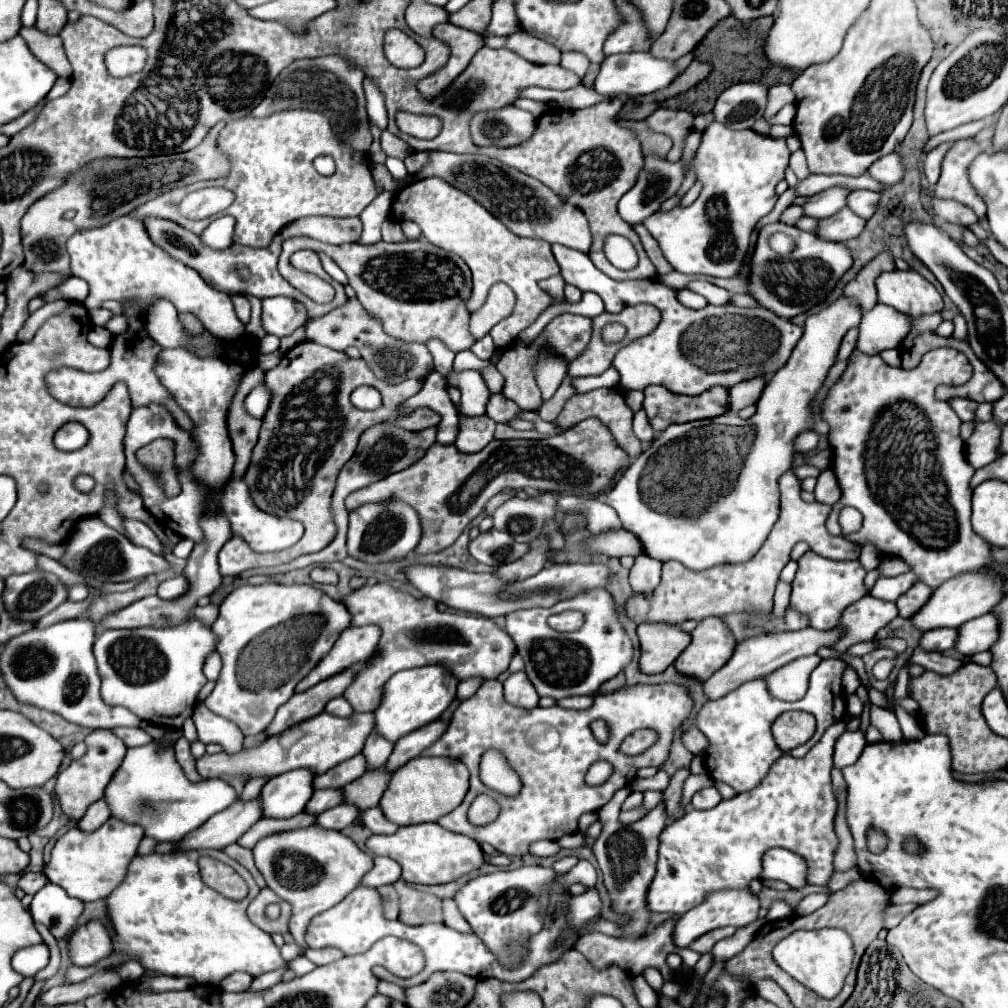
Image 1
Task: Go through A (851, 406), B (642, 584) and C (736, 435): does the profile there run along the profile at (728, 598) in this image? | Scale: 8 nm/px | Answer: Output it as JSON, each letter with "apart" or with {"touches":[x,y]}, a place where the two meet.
{"A":{"touches":[838,535]},"B":{"touches":[655,587]},"C":{"touches":[757,549]}}

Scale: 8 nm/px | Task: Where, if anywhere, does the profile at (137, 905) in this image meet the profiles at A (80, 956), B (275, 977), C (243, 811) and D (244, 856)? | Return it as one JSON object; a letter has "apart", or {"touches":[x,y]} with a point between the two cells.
{"A":{"touches":[112,943]},"B":{"touches":[269,971]},"C":{"touches":[200,848]},"D":{"touches":[232,858]}}

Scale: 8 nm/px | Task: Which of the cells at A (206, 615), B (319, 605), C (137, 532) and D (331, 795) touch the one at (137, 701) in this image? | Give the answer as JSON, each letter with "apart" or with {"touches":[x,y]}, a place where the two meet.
{"A":{"touches":[201,620]},"B":{"touches":[217,637]},"C":"apart","D":"apart"}

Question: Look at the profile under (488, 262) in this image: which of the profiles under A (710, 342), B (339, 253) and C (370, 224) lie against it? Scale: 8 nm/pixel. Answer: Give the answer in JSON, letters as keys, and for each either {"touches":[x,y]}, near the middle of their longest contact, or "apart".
{"A":{"touches":[555,259]},"B":{"touches":[462,259]},"C":{"touches":[391,205]}}

